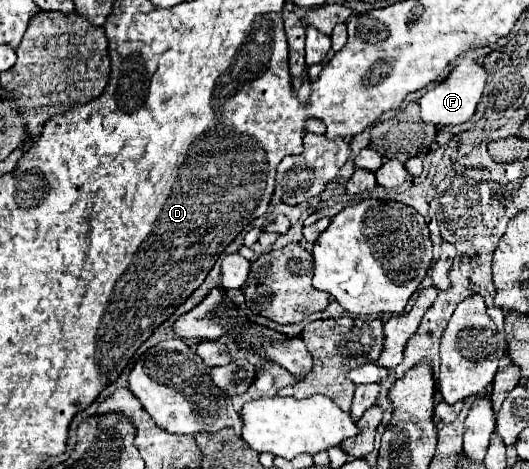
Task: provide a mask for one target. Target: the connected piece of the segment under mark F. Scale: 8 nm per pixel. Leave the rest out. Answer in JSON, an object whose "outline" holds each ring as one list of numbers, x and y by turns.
{"outline":[[473,58,459,60,459,64,449,72,449,76,443,82,439,82,433,90,425,92,419,98,421,120,435,126,457,126,467,122,477,108,477,102,483,94,485,80,487,80,487,72,479,62,475,62]]}

